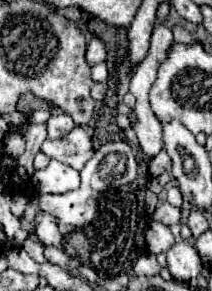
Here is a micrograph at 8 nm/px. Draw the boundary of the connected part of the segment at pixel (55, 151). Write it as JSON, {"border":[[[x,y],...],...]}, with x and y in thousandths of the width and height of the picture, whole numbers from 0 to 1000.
{"border":[[[363,433],[307,474],[212,481],[193,495],[193,522],[222,529],[231,543],[307,557],[316,570],[344,570],[354,584],[392,584],[392,570],[439,536],[439,495],[420,454]]]}

